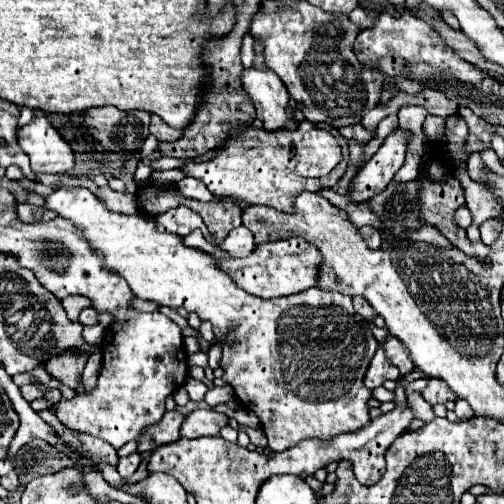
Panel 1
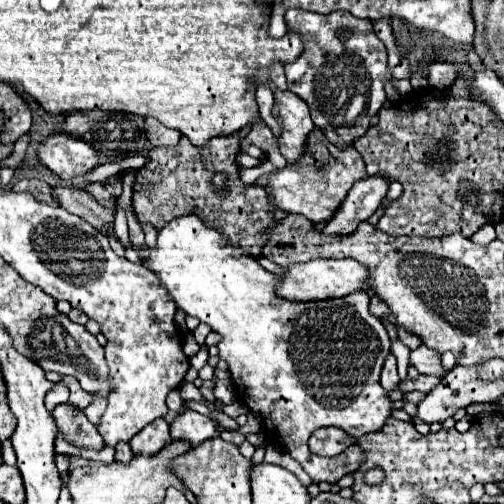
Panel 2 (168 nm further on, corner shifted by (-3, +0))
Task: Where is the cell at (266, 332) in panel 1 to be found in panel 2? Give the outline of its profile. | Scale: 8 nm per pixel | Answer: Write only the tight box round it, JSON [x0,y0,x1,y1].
[139,217,393,483]

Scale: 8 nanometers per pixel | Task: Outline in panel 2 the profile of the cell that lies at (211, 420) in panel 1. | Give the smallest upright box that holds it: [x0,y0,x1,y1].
[171,409,217,445]

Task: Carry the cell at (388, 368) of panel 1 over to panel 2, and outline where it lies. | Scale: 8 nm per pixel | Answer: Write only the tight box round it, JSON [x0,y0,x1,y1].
[381,353,399,389]

